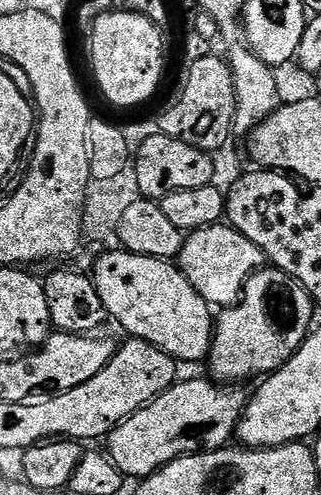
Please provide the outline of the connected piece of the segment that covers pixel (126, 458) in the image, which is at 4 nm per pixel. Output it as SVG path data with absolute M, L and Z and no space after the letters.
M176 380L159 397L154 397L131 417L126 417L105 438L105 452L124 478L142 479L153 475L170 461L190 453L212 453L232 440L239 416L247 406L248 394L239 387L224 387L214 380Z

